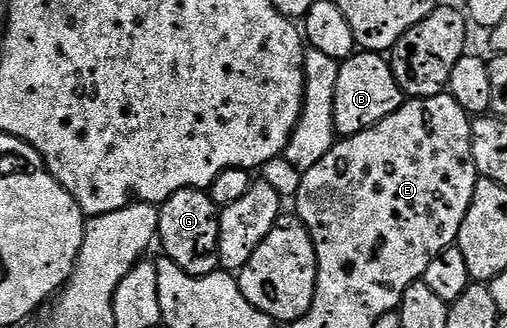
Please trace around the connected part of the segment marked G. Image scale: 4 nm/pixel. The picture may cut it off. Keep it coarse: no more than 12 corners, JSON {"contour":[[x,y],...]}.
{"contour":[[190,187],[159,207],[158,246],[190,275],[219,266],[219,212]]}

